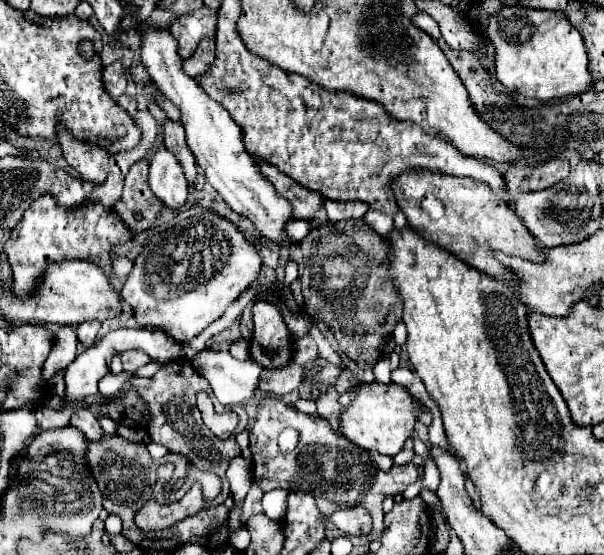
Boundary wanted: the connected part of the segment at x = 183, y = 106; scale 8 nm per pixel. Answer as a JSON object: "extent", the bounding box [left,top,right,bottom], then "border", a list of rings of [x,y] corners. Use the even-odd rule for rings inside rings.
{"extent":[136,23,294,249],"border":[[[138,23],[136,29],[142,33],[142,63],[146,65],[160,93],[178,107],[180,123],[186,131],[186,143],[190,145],[198,167],[206,173],[208,183],[224,197],[232,211],[250,219],[260,237],[276,243],[278,247],[292,249],[294,241],[286,235],[286,225],[294,221],[292,203],[274,189],[274,185],[260,171],[260,165],[246,151],[242,131],[236,121],[220,103],[214,103],[192,77],[182,71],[182,59],[178,57],[176,41],[166,29],[152,29],[146,23]]]}

